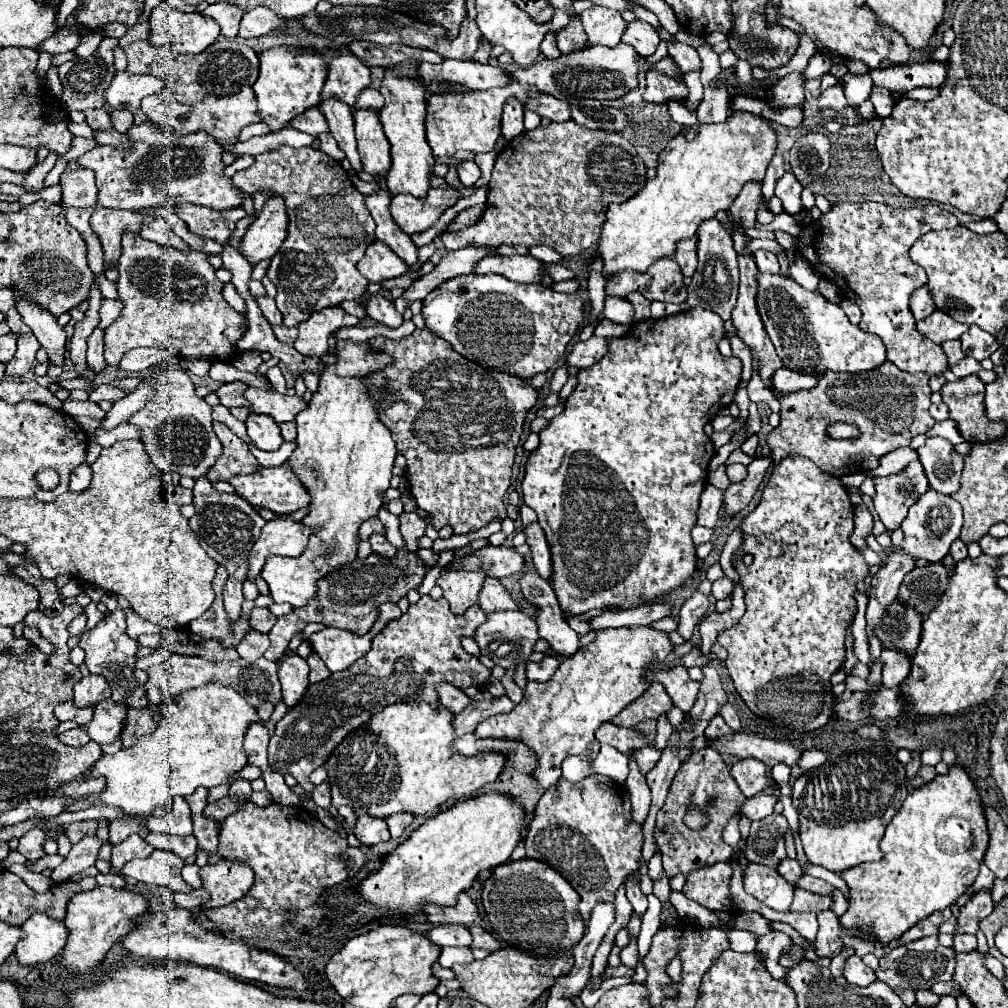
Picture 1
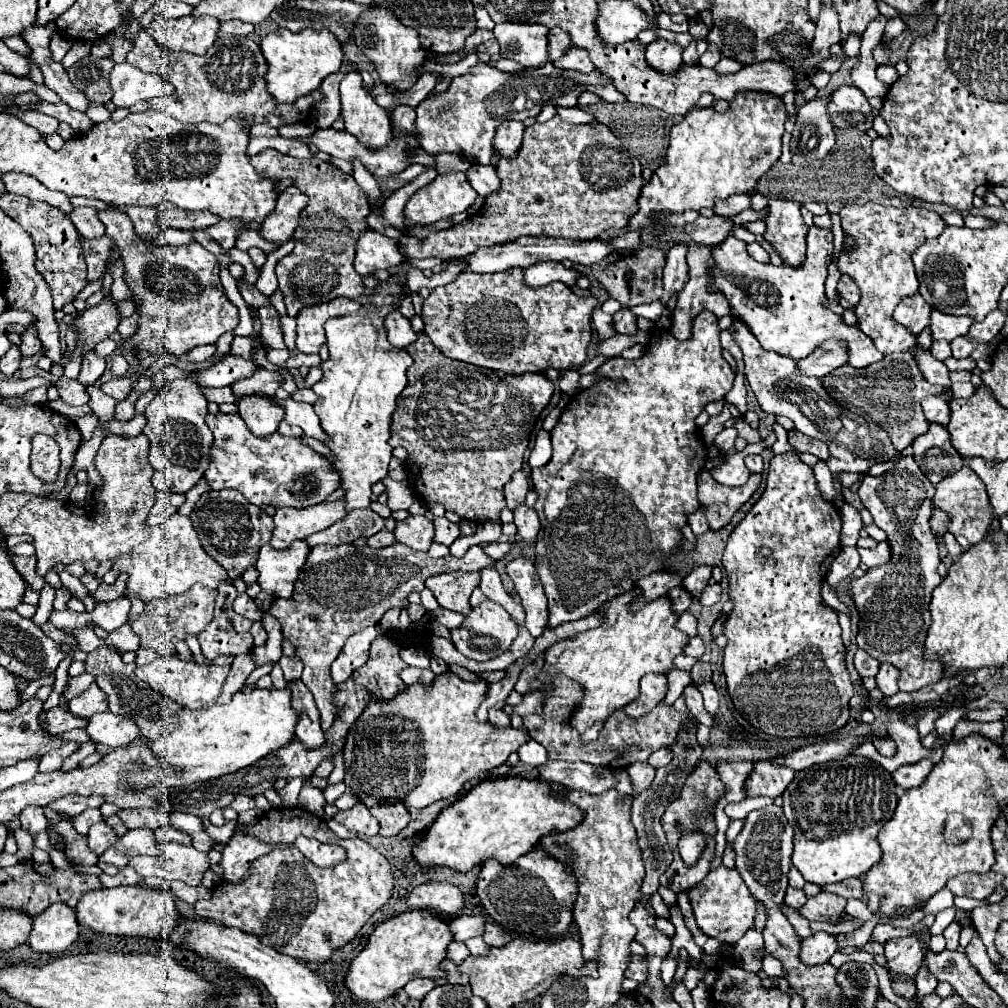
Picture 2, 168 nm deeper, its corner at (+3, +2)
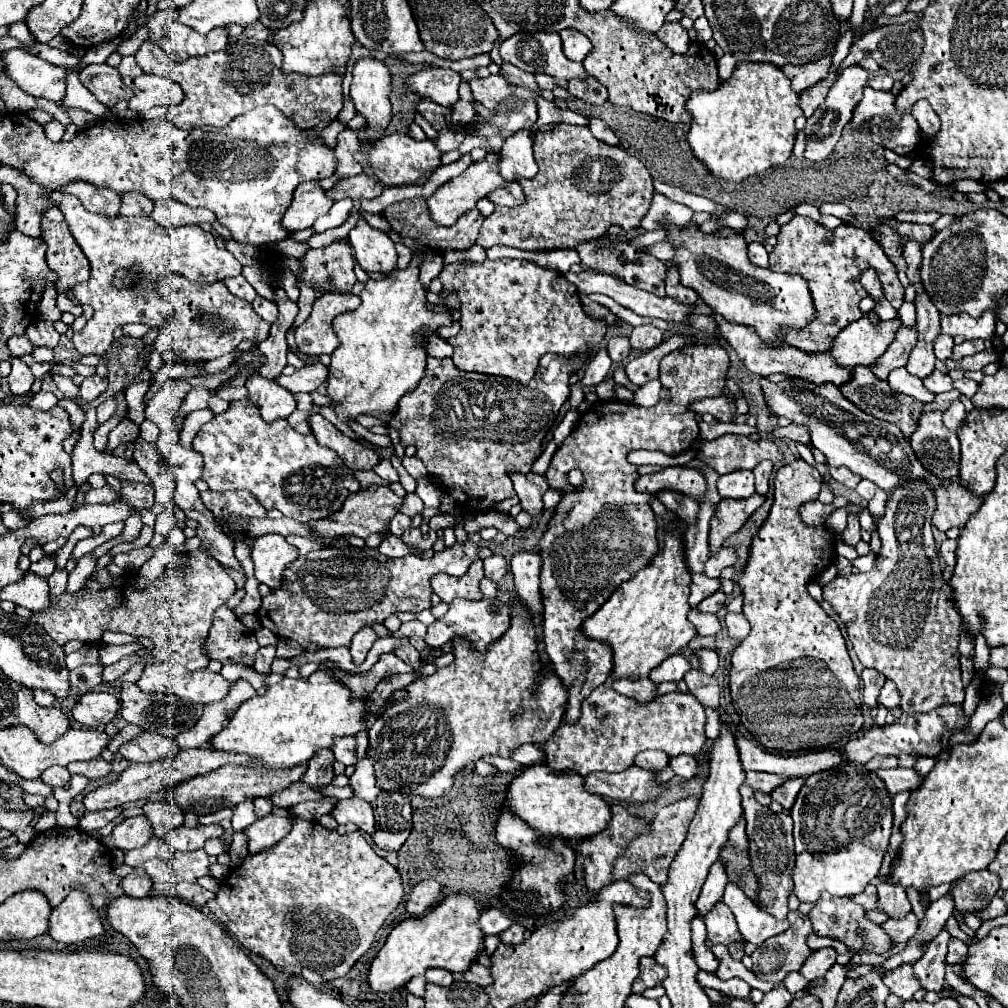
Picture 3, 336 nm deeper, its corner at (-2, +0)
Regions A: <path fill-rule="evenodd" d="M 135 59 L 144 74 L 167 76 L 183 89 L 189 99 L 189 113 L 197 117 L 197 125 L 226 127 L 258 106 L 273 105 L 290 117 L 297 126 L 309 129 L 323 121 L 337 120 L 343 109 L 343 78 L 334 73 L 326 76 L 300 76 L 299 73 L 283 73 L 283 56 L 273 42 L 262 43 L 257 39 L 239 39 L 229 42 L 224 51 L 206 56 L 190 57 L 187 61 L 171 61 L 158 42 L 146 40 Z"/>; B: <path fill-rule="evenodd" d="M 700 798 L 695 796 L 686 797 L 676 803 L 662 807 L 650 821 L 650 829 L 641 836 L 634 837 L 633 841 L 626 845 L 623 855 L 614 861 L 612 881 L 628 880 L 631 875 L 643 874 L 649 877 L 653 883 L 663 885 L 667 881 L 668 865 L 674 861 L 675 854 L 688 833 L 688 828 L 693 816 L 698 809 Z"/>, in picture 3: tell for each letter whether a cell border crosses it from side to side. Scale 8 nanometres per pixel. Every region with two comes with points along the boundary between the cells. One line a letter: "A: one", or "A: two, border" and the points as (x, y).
A: one
B: one

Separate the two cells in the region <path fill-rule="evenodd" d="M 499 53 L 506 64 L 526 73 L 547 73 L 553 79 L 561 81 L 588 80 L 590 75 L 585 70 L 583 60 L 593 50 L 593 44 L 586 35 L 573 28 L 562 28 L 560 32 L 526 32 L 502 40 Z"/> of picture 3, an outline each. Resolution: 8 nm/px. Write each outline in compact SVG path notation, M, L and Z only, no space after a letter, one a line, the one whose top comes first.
M562 28L561 36L563 52L570 61L582 62L593 50L593 44L586 35L573 28Z
M540 31L518 33L502 41L503 43L499 47L501 59L504 63L514 65L521 69L521 71L531 74L547 73L553 79L560 79L567 82L569 80L588 80L590 78L583 62L570 61L570 58L566 57L565 52L563 52L559 32Z

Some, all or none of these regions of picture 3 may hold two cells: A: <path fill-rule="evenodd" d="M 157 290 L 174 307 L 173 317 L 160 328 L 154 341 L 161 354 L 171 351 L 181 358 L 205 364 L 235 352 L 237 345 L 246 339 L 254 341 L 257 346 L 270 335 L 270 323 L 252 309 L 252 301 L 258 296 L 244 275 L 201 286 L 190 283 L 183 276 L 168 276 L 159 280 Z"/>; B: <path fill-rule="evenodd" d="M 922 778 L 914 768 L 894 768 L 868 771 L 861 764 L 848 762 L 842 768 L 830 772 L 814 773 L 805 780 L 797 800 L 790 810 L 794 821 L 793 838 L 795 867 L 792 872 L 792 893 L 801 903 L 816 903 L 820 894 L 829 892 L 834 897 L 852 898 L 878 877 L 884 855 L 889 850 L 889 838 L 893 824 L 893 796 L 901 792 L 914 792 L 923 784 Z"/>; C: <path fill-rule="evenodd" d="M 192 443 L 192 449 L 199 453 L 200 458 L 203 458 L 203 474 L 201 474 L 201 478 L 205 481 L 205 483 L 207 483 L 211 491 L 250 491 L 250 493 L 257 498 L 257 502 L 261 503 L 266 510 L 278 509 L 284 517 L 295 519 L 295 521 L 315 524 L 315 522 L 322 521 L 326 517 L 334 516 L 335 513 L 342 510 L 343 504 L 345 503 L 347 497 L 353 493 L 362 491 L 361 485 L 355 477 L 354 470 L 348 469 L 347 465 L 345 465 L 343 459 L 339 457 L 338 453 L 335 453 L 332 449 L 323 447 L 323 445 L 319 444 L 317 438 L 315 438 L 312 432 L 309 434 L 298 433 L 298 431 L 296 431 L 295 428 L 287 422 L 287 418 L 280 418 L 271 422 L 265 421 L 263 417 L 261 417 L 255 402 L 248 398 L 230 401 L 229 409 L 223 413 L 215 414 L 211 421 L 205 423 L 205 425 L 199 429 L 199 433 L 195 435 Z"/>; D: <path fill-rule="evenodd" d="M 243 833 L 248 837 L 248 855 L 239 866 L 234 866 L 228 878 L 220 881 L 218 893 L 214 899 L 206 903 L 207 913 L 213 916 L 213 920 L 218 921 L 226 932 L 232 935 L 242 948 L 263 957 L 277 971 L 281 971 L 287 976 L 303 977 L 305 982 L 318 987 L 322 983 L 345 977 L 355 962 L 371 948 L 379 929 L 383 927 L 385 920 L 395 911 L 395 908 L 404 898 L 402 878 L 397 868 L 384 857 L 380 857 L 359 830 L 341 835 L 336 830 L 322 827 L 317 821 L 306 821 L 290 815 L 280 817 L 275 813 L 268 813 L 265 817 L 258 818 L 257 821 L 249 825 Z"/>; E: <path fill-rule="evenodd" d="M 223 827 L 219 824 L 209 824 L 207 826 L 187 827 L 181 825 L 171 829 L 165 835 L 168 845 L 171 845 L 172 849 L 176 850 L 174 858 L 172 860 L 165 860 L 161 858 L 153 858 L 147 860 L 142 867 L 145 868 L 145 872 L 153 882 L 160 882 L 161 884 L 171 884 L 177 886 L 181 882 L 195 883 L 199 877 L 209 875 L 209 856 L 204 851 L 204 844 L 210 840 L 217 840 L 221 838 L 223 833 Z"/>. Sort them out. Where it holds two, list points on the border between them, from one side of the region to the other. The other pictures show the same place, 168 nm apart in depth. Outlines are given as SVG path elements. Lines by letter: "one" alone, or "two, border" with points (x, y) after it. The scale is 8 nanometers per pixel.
A: two, border (224, 282), (223, 284), (232, 294), (251, 302)
B: two, border (874, 772), (883, 784), (892, 796)
C: one
D: two, border (294, 818), (287, 834), (268, 848), (248, 855)
E: two, border (203, 849), (189, 850), (176, 851)

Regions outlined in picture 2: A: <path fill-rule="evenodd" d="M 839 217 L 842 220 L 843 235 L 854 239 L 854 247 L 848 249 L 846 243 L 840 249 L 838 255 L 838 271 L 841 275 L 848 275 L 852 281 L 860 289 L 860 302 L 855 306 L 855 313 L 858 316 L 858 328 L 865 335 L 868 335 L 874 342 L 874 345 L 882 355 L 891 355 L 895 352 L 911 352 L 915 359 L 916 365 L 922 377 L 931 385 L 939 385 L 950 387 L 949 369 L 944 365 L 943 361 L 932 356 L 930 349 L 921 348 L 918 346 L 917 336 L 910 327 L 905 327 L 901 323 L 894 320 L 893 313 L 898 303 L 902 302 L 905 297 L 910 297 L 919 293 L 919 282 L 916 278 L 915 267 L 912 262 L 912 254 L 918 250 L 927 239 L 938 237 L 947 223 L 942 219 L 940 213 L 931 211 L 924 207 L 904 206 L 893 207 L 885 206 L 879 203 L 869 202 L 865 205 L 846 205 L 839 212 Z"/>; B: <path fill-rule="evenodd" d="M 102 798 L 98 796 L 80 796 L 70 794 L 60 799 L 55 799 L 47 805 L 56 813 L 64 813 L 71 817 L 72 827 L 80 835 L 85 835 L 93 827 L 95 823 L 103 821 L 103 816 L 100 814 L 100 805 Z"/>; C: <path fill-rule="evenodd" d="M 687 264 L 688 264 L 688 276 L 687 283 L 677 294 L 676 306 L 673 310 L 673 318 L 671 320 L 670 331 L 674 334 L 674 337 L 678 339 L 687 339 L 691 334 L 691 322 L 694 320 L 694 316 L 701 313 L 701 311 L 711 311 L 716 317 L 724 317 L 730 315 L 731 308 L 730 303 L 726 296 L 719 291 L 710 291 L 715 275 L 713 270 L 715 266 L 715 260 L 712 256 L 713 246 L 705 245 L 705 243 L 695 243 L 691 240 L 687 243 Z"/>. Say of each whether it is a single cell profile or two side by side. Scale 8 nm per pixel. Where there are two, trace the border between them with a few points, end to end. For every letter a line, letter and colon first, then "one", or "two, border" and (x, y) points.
A: one
B: two, border (98, 808), (90, 807), (71, 818)
C: one

